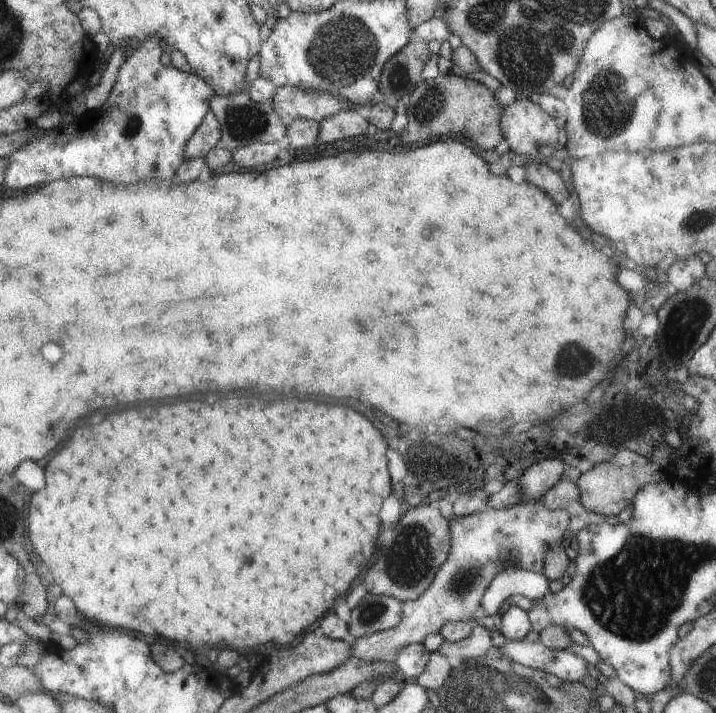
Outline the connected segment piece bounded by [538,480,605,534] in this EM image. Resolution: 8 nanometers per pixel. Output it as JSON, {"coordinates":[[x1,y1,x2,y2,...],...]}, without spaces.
{"coordinates":[[559,480,539,498,543,508,551,511,563,509,570,518,569,533,574,534,588,524,603,524,603,515,585,510,579,502,579,490,571,480]]}

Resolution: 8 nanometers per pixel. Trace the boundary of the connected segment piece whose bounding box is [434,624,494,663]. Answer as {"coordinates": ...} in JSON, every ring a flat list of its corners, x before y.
{"coordinates":[[475,625,471,634,459,642,443,641,443,644,434,650,437,654,449,658,453,663,471,657,480,657,493,650,491,634,487,628]]}

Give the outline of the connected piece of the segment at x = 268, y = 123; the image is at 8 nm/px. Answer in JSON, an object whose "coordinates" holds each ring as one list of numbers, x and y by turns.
{"coordinates":[[245,91,229,94,227,96,211,96,209,98,209,110,219,123,220,139,217,141,219,149,230,152,242,146,260,143,276,142,285,135,287,123,282,121,273,110,269,101,253,102]]}

